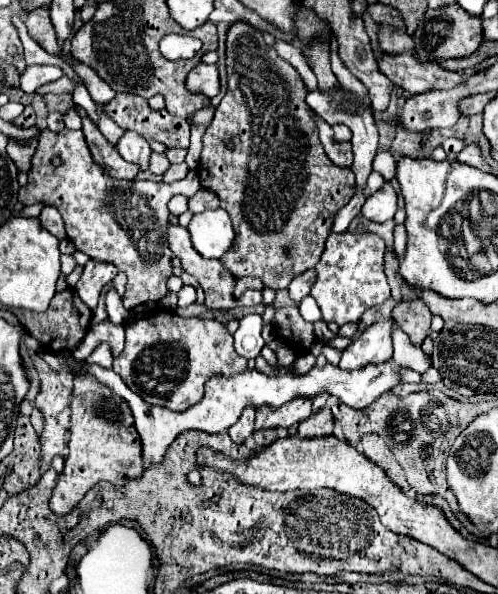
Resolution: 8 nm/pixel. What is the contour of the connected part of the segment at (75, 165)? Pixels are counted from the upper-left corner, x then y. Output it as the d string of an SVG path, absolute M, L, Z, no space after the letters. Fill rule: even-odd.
M43 130L31 160L29 182L19 190L19 202L25 206L35 202L55 206L65 220L67 238L75 242L77 250L89 254L93 260L113 262L119 270L127 272L129 282L123 304L131 310L147 300L161 300L167 294L165 282L173 274L173 252L167 244L167 202L175 194L197 192L199 188L199 178L193 170L189 170L187 178L173 184L111 178L95 166L82 130L61 130L59 134ZM53 156L63 158L63 166L57 170L51 166Z

